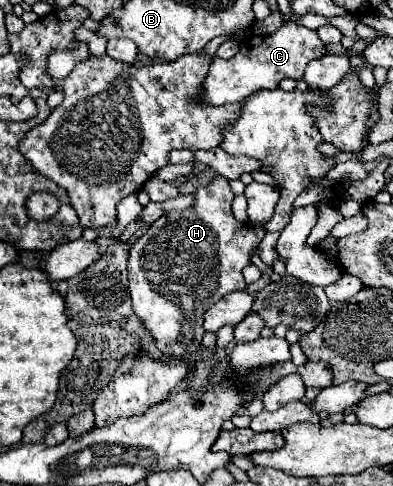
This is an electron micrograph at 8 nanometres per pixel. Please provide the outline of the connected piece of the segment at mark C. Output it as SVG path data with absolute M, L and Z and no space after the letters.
M286 21L278 31L270 35L250 35L240 45L240 51L232 59L214 57L208 77L204 81L202 101L208 105L226 105L244 101L246 97L262 91L262 89L276 89L278 83L286 77L300 79L308 61L322 57L326 53L326 45L320 41L318 33Z

